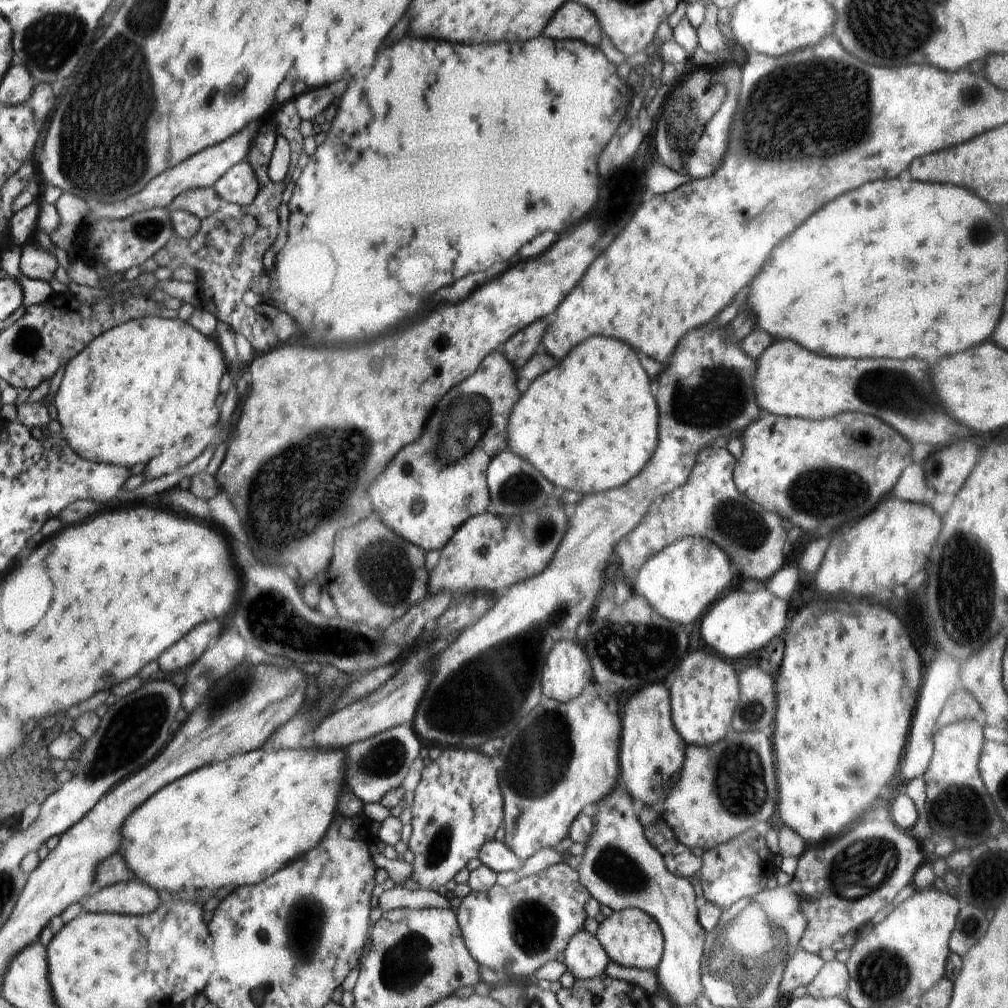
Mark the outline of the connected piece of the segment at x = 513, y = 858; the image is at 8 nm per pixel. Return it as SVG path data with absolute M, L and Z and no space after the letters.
M495 839L482 845L479 850L479 858L494 872L517 872L523 865L520 856L505 842Z

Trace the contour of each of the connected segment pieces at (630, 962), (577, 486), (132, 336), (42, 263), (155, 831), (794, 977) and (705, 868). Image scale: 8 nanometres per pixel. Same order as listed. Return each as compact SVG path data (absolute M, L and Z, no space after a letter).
M624 909L614 911L599 924L595 937L609 956L609 960L622 966L655 971L662 960L664 940L661 928L646 911L640 909Z
M591 336L577 344L559 363L541 374L530 386L526 392L521 395L513 408L508 429L508 448L516 453L516 456L527 460L548 482L552 482L557 491L572 491L580 492L580 494L587 495L597 492L606 492L626 484L628 480L634 478L641 470L648 464L648 460L652 458L652 454L656 450L659 439L658 428L658 405L655 396L652 396L652 380L648 377L646 370L640 365L638 360L638 353L632 346L624 344L622 340L616 338L606 338L606 336Z
M154 314L118 324L96 336L90 346L68 361L54 396L58 422L62 427L60 434L84 460L114 466L146 464L160 454L160 448L172 446L174 438L186 438L203 412L219 405L218 386L225 371L227 363L218 341L204 336L174 315Z
M33 240L21 247L19 268L27 278L50 283L57 265L56 257L46 249L33 244Z
M313 746L312 748L298 748L298 750L290 749L274 749L268 747L258 748L254 752L248 754L240 754L234 758L228 758L224 762L218 764L206 764L204 768L198 768L196 772L190 772L188 776L168 784L161 788L156 794L150 796L147 802L134 811L130 816L126 817L122 828L122 843L120 844L120 854L126 862L126 866L130 868L130 872L144 884L148 884L150 888L157 892L166 890L167 892L180 892L186 886L194 888L194 890L218 890L224 886L242 886L242 884L258 884L262 882L262 878L272 876L276 870L284 868L288 862L300 858L302 854L306 854L308 850L312 850L316 844L324 838L324 834L330 828L334 816L338 814L337 803L343 788L347 785L345 782L346 773L346 751L345 749L322 750Z
M802 948L796 949L796 954L788 960L780 983L780 991L790 994L798 986L808 986L816 974L822 970L825 961L819 954L806 952Z
M752 829L745 830L728 842L707 850L701 857L702 868L696 874L704 898L725 911L741 898L751 897L763 891L767 888L768 878L773 878L777 872L775 856L766 844L766 835Z

